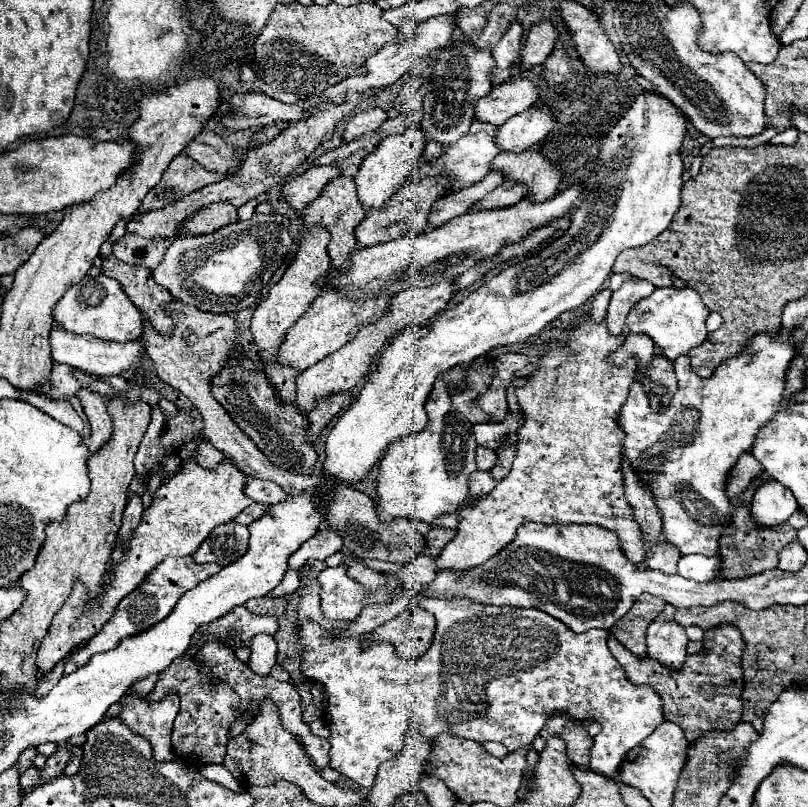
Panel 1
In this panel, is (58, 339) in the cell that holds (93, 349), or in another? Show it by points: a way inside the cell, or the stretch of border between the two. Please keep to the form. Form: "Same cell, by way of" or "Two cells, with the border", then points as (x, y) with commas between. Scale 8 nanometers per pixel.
Same cell, by way of (76, 343)

